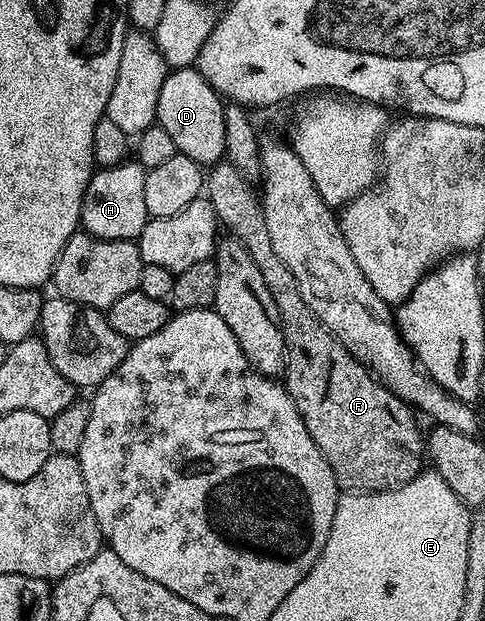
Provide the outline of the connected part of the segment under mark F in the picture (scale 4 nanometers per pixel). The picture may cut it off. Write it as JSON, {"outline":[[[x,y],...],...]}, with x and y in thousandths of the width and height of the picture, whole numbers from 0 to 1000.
{"outline":[[[466,259],[441,264],[423,282],[423,314],[435,322],[443,346],[466,370],[468,366],[476,370],[470,372],[474,383],[505,395],[530,433],[538,433],[546,459],[555,459],[555,478],[563,478],[563,491],[571,491],[571,519],[584,533],[592,564],[588,622],[604,652],[612,652],[612,665],[621,665],[621,678],[629,678],[629,691],[637,691],[637,704],[645,704],[654,723],[662,723],[670,742],[678,742],[678,755],[687,755],[687,768],[701,786],[730,787],[740,794],[806,791],[812,784],[852,775],[876,752],[876,707],[868,694],[864,700],[864,688],[856,683],[858,663],[798,628],[738,578],[728,576],[645,504],[645,498],[629,491],[629,478],[621,478],[621,465],[612,465],[612,446],[596,440],[588,420],[571,414],[571,406],[555,390],[542,330],[528,303],[524,308],[518,301],[524,301],[520,290],[507,288],[482,266]]]}

